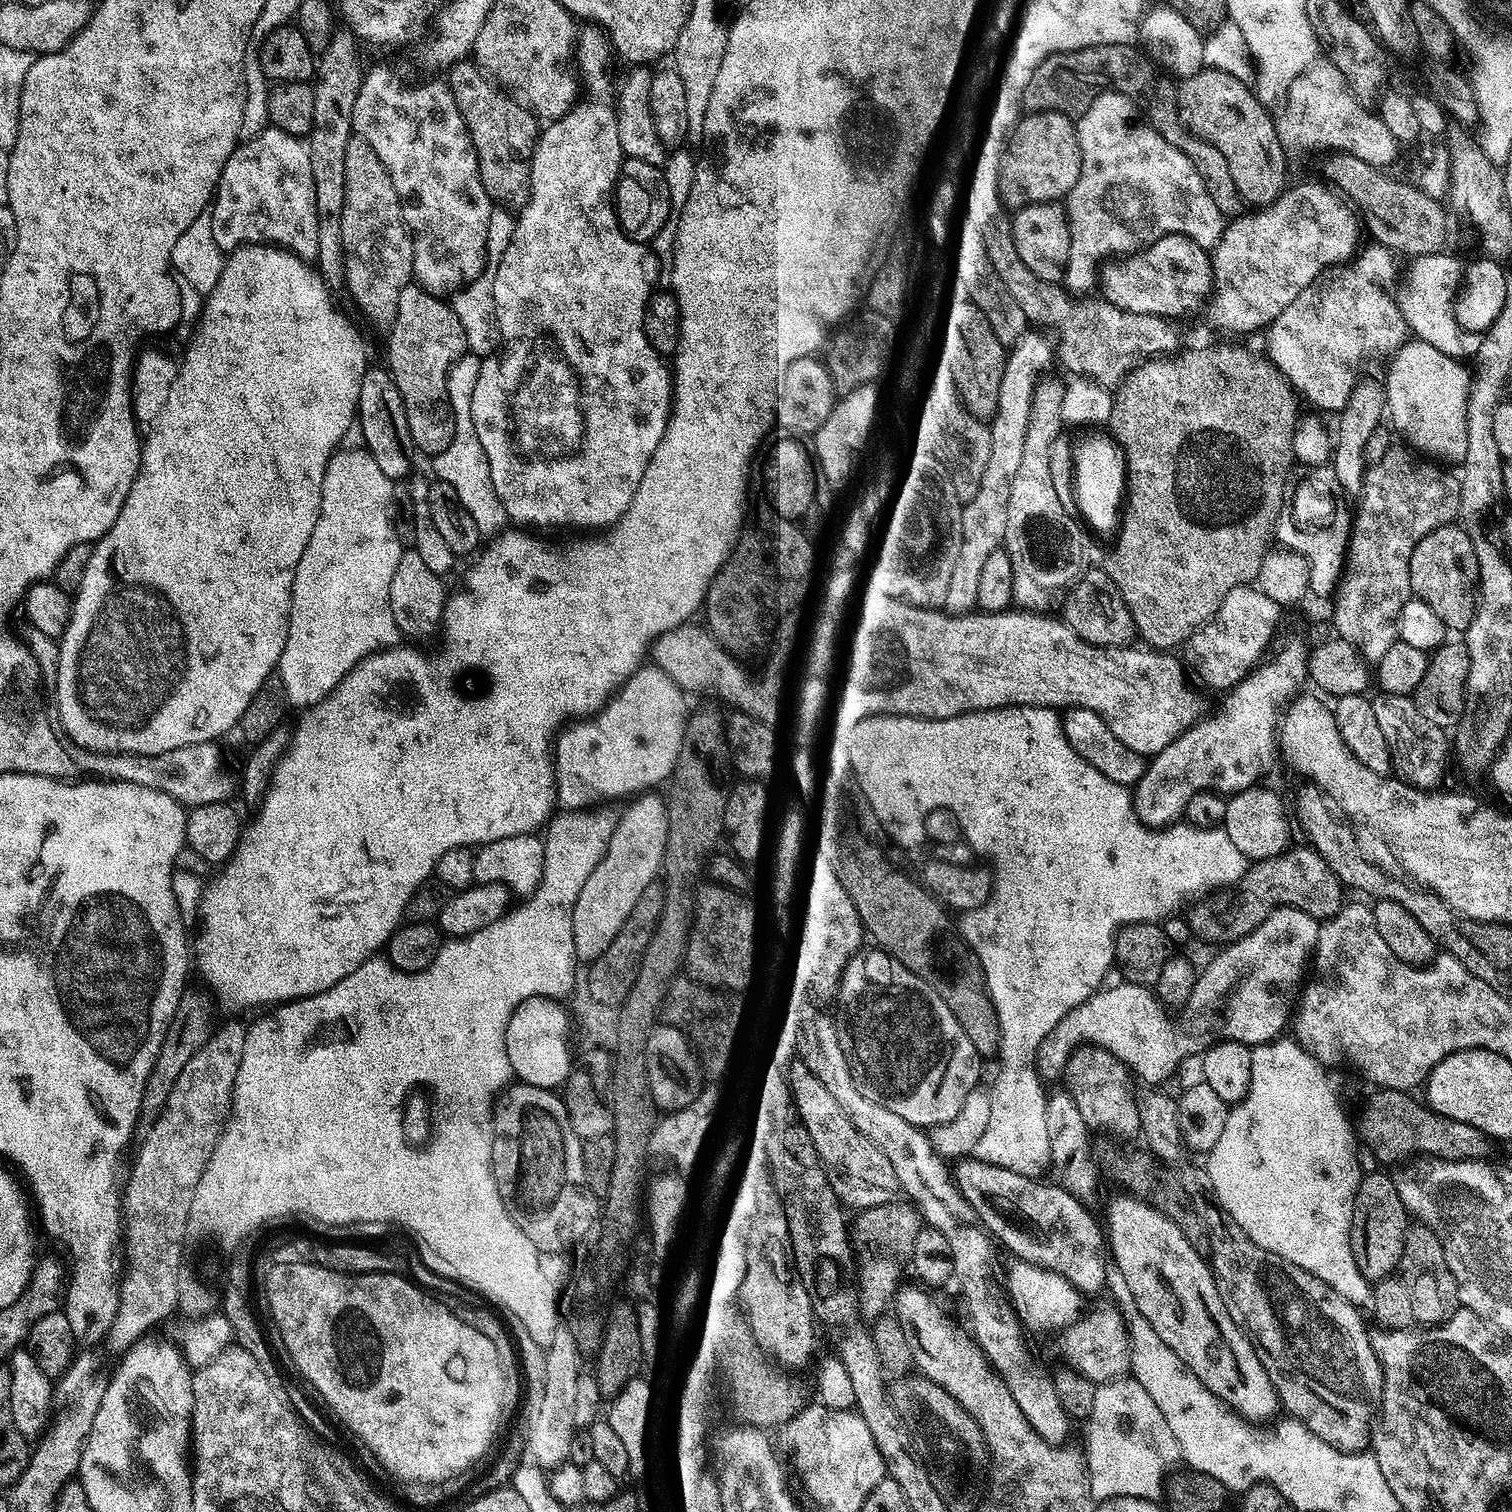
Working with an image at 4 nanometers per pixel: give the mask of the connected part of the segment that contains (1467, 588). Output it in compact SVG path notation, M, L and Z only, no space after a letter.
M1456 522L1444 524L1438 530L1426 534L1426 538L1422 538L1422 542L1414 548L1414 554L1410 558L1410 586L1413 597L1430 606L1430 609L1441 618L1447 631L1452 634L1468 632L1470 622L1476 613L1476 597L1480 587L1480 567L1478 554L1474 550L1473 533L1468 533L1466 529L1459 528L1458 525L1459 523Z

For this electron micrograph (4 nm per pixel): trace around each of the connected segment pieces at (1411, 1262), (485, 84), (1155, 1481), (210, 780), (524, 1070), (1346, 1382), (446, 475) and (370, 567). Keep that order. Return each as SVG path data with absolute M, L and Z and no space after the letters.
M1419 1222L1409 1223L1404 1235L1404 1254L1398 1266L1389 1276L1379 1281L1374 1288L1374 1313L1381 1325L1386 1328L1415 1328L1417 1326L1435 1326L1443 1324L1461 1307L1458 1298L1458 1286L1454 1274L1450 1274L1450 1266L1446 1262L1446 1254L1442 1250L1442 1242L1434 1230L1430 1230Z
M471 59L455 61L446 75L446 83L452 89L454 102L458 102L458 110L468 127L472 145L478 158L478 174L486 194L497 205L519 205L528 192L528 169L532 149L538 139L538 121L532 111L519 104L511 91L505 90L497 81L489 78Z
M1131 1376L1112 1380L1099 1385L1094 1392L1094 1410L1088 1427L1088 1458L1086 1469L1089 1476L1090 1490L1098 1502L1110 1500L1117 1502L1122 1499L1138 1499L1156 1502L1161 1498L1164 1482L1170 1470L1181 1461L1180 1447L1170 1424L1162 1410L1154 1403L1146 1388Z
M216 742L191 744L153 756L117 756L80 750L75 753L75 757L77 769L81 773L93 772L90 774L96 778L115 778L134 782L138 786L150 786L150 790L162 790L180 804L195 806L219 800L227 801L228 795L234 792L233 777L231 780L220 765L220 746Z
M529 996L522 1000L505 1021L502 1043L511 1064L513 1075L521 1082L539 1088L555 1089L563 1085L572 1071L568 1036L569 1011L557 999L547 996Z
M1243 1234L1237 1235L1235 1241L1233 1257L1228 1259L1221 1256L1221 1254L1217 1255L1211 1261L1210 1267L1216 1273L1217 1281L1222 1285L1231 1307L1238 1313L1239 1319L1242 1321L1243 1327L1246 1329L1252 1343L1256 1345L1258 1358L1262 1362L1262 1366L1266 1366L1266 1374L1270 1374L1270 1382L1274 1386L1283 1411L1285 1408L1288 1411L1285 1413L1289 1417L1300 1420L1315 1436L1322 1438L1322 1442L1326 1442L1338 1450L1343 1452L1365 1451L1370 1444L1370 1429L1374 1423L1374 1412L1373 1409L1371 1412L1364 1404L1379 1405L1383 1394L1383 1378L1378 1358L1370 1346L1370 1338L1368 1337L1369 1325L1364 1325L1364 1320L1360 1317L1363 1316L1361 1309L1355 1308L1350 1302L1346 1302L1346 1298L1342 1298L1342 1294L1330 1290L1330 1286L1326 1286L1326 1282L1322 1282L1322 1278L1314 1278L1314 1274L1310 1274L1306 1270L1302 1270L1274 1254L1262 1250L1262 1246L1258 1246L1253 1240L1249 1240L1247 1236Z
M465 354L453 364L448 372L448 406L452 422L452 437L448 445L441 452L435 453L431 460L432 468L436 471L436 474L434 474L435 479L446 482L452 487L454 494L458 496L458 502L462 502L462 506L466 506L466 510L470 510L470 518L474 518L474 526L478 526L481 537L492 538L505 531L506 517L504 508L500 505L500 499L494 494L494 488L490 482L488 463L484 458L484 451L481 450L480 443L478 442L478 436L474 434L474 424L470 418L470 398L472 397L474 382L477 381L480 361L481 357L479 356Z
M346 448L333 452L328 460L328 464L324 468L324 477L322 478L322 488L320 490L318 522L314 526L314 534L310 534L310 542L306 542L306 550L302 550L302 558L298 558L298 566L296 567L294 582L292 583L292 597L288 607L286 642L282 646L282 654L280 655L280 663L278 665L280 684L284 687L287 703L291 707L293 704L294 707L300 708L299 710L307 710L313 704L322 702L322 698L329 696L334 690L334 686L338 686L338 682L342 682L342 678L346 678L346 674L358 661L366 659L373 652L393 647L399 641L396 639L401 639L402 634L398 630L390 610L390 578L394 578L394 570L398 570L398 558L402 551L402 545L400 545L401 537L390 523L390 520L388 524L388 511L392 508L392 488L394 488L394 481L386 478L386 474L382 474L382 469L378 467L378 462L374 462L372 455L364 448Z

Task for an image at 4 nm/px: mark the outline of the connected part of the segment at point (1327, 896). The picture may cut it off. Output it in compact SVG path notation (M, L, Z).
M1292 846L1281 855L1255 861L1247 869L1243 879L1248 881L1248 884L1264 880L1264 904L1268 904L1268 888L1276 888L1276 896L1272 896L1272 904L1268 904L1272 911L1276 908L1297 908L1310 914L1315 920L1330 920L1345 906L1346 889L1334 874L1334 870L1330 870L1328 863L1311 846L1303 847Z

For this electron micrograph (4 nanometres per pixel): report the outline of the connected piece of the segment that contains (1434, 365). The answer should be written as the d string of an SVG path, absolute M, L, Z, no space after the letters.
M1412 338L1388 366L1388 384L1383 385L1383 390L1391 427L1399 435L1401 432L1419 455L1440 464L1462 464L1467 451L1466 406L1474 381L1473 373L1468 373L1469 365L1442 354L1424 340Z

